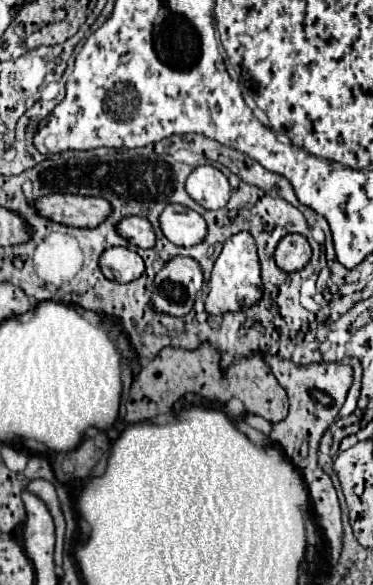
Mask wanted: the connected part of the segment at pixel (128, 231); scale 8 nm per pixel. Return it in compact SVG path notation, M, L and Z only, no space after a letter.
M127 216L119 222L119 234L137 248L153 248L155 246L155 230L147 218Z

